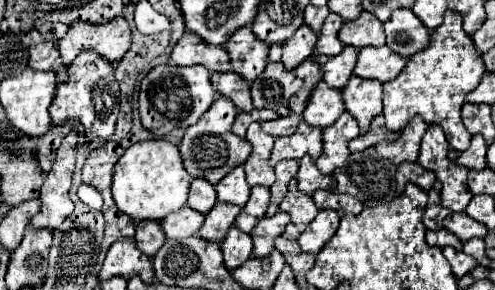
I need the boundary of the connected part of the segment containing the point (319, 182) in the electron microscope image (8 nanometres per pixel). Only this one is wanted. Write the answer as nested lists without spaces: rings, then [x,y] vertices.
[[[304,155],[300,159],[300,171],[298,171],[296,179],[298,179],[298,189],[304,191],[306,195],[312,195],[316,189],[332,189],[332,185],[334,185],[334,177],[320,173],[318,167],[314,165],[312,157],[308,157],[308,155]]]

